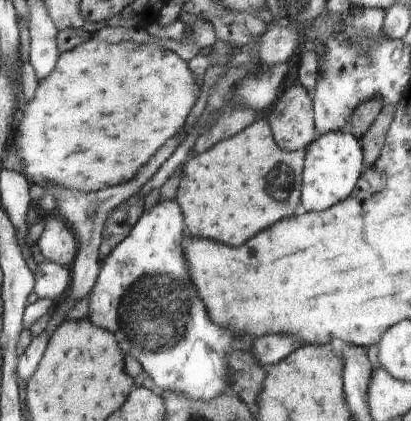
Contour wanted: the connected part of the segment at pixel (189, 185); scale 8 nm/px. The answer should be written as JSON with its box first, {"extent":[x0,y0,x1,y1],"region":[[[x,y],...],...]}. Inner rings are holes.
{"extent":[175,116,305,247],"region":[[[259,116],[239,133],[220,141],[201,155],[189,158],[182,167],[182,176],[175,196],[184,216],[184,229],[189,235],[217,239],[239,247],[259,231],[271,227],[283,217],[288,218],[298,209],[301,187],[301,169],[304,169],[305,150],[285,150],[277,145],[272,126],[264,116]]]}

